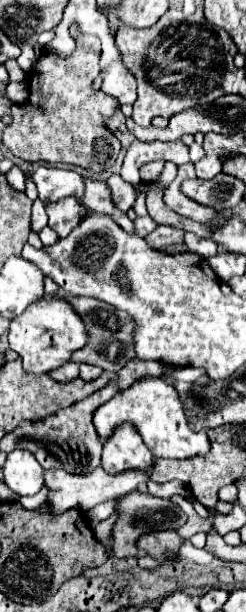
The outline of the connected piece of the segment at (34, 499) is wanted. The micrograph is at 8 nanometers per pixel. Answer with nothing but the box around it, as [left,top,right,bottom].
[18,488,48,510]

